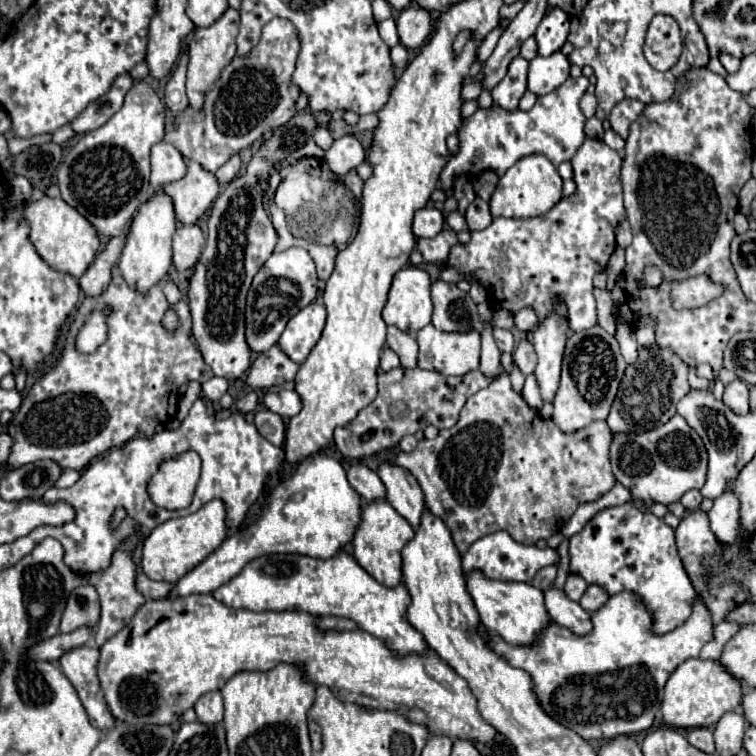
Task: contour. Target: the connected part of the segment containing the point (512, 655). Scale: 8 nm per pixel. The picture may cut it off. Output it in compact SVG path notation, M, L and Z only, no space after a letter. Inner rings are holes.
M627 590L609 596L605 606L591 612L591 622L593 630L577 636L551 620L529 646L511 646L485 624L477 628L479 636L497 656L529 672L533 692L545 714L585 740L605 740L651 728L661 708L667 678L679 664L697 658L701 648L713 640L711 612L699 596L695 596L693 612L683 626L665 634L653 632L653 616L645 602Z

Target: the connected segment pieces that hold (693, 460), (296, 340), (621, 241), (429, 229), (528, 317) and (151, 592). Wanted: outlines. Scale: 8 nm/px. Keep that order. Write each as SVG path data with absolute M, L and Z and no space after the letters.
M675 414L667 424L641 434L613 434L609 458L615 480L623 484L633 498L669 504L677 502L687 490L699 490L705 484L705 446L699 434L679 414Z
M311 302L303 310L299 310L285 326L281 338L279 338L279 348L297 364L301 364L307 356L309 350L317 344L321 338L325 326L325 306L319 302Z
M621 222L621 226L617 226L617 246L625 250L631 244L631 238L633 234L631 234L629 222Z
M427 206L427 208L417 210L415 220L413 220L413 234L417 238L433 238L443 230L443 224L445 224L443 212Z
M523 308L515 314L515 326L523 332L533 330L537 326L537 322L539 322L539 318L537 318L537 312L533 308Z
M145 574L137 576L137 590L151 600L163 600L169 596L169 592L175 588L173 582L155 582L151 578L147 578Z

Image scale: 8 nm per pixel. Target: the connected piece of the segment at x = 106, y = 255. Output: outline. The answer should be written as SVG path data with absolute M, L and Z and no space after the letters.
M121 234L121 238L111 238L107 248L97 256L97 260L91 264L91 268L79 278L81 290L87 296L99 296L105 290L105 286L109 286L111 266L119 258L123 244L125 244L125 234Z

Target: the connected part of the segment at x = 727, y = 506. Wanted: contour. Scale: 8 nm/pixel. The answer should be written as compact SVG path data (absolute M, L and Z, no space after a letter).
M727 492L713 502L709 522L721 542L733 542L733 538L737 538L737 498L733 498L733 492Z

